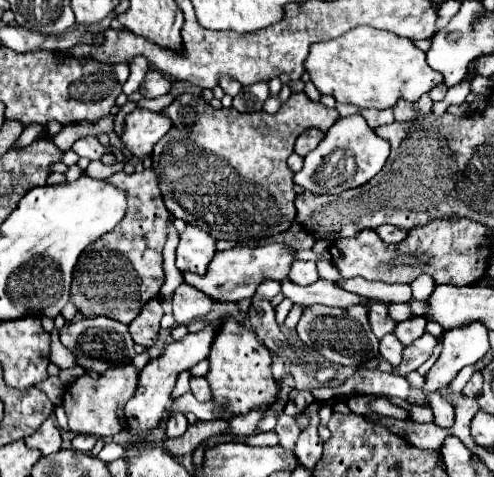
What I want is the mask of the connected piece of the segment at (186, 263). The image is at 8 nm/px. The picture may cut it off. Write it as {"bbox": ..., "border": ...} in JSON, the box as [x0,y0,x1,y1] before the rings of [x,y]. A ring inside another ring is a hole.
{"bbox":[177,227,215,273],"border":[[[187,227],[177,245],[177,269],[203,273],[213,253],[215,253],[215,239],[203,229]]]}

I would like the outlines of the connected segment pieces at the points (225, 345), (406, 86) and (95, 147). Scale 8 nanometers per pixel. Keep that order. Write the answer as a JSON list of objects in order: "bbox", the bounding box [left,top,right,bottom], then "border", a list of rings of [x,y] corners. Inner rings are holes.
[{"bbox":[205,315,279,415],"border":[[[225,315],[223,323],[213,339],[211,353],[209,353],[209,373],[205,375],[211,383],[213,397],[217,403],[229,403],[229,411],[235,415],[247,413],[251,407],[273,403],[279,385],[271,377],[271,355],[261,345],[257,335],[249,331],[243,323],[237,321],[233,315]]]},{"bbox":[305,27,443,109],"border":[[[375,27],[351,29],[339,39],[313,43],[305,69],[321,95],[331,95],[337,103],[351,103],[361,109],[387,109],[401,97],[405,101],[417,101],[443,81],[425,63],[425,53],[409,39]]]},{"bbox":[71,137,107,159],"border":[[[81,137],[73,143],[71,147],[79,157],[87,157],[87,159],[101,159],[101,155],[107,151],[99,141],[97,137]]]}]

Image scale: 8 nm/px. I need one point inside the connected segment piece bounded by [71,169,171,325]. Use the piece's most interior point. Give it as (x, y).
(115, 276)

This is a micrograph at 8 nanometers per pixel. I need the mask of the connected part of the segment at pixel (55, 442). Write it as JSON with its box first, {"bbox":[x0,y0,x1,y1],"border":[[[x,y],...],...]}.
{"bbox":[25,419,61,457],"border":[[[53,419],[43,421],[43,425],[31,437],[25,439],[25,445],[31,447],[31,449],[39,449],[45,457],[51,455],[51,453],[57,453],[61,449],[59,427],[55,425]]]}

